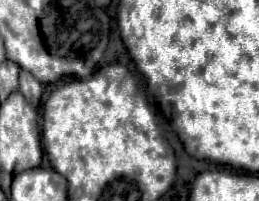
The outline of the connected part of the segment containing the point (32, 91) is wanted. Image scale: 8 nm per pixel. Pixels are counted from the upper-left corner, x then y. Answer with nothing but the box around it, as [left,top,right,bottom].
[20,70,44,106]

